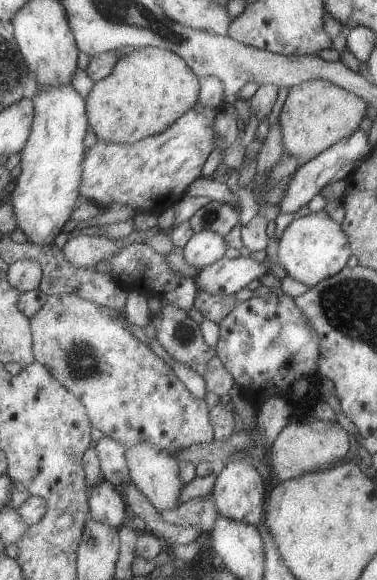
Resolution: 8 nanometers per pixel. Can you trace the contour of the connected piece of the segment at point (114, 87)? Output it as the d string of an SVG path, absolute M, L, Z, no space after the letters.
M151 46L140 47L121 57L106 78L95 81L87 98L91 128L98 140L134 144L148 136L164 132L181 114L192 110L192 106L199 100L200 87L200 79L196 73L174 52Z

